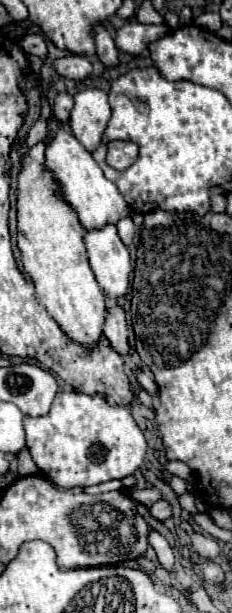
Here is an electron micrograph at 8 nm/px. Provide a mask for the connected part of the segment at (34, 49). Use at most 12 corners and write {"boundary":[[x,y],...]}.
{"boundary":[[37,33],[19,39],[19,47],[29,55],[47,55],[45,41]]}

